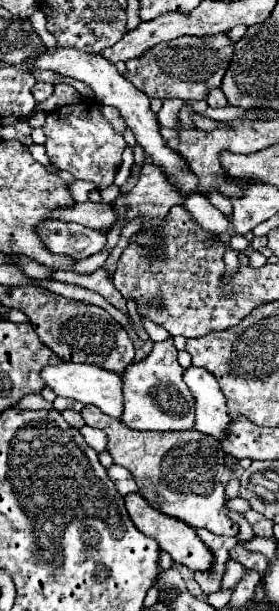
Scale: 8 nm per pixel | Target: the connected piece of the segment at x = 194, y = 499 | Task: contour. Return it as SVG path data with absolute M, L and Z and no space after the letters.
M85 405L81 411L85 423L89 427L97 427L103 429L107 433L107 451L111 453L113 461L125 469L131 471L133 479L139 485L139 493L149 501L151 507L155 507L157 511L163 511L165 515L177 517L193 527L205 527L215 535L237 535L239 527L227 519L227 515L223 513L223 505L225 505L225 489L221 485L221 475L225 471L225 453L221 451L221 445L215 437L199 433L195 429L191 431L135 431L125 427L125 423L121 419L113 419L109 415L105 415L99 407L93 405Z

